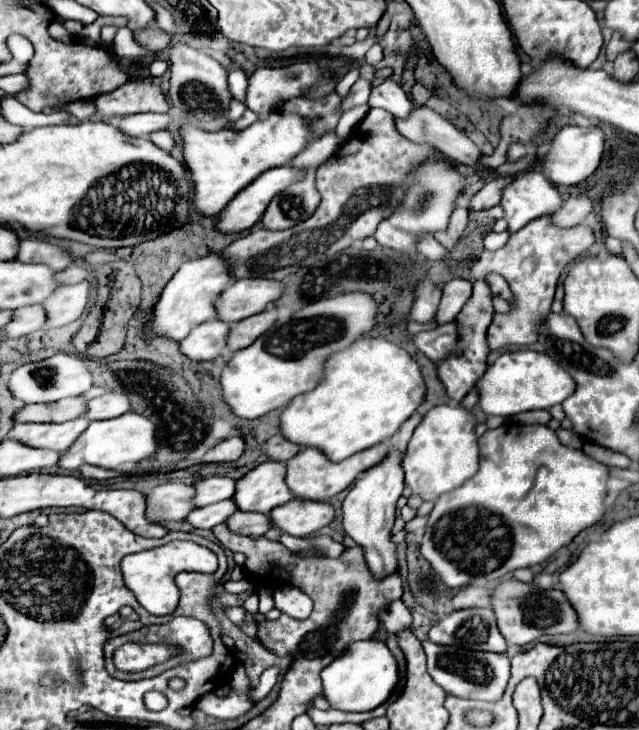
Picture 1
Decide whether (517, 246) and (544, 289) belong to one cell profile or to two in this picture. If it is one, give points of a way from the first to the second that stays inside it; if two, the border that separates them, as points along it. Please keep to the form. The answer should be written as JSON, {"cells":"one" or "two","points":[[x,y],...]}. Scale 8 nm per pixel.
{"cells":"one","points":[[518,272]]}

